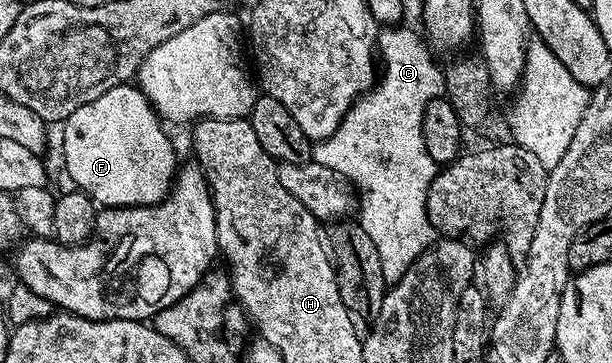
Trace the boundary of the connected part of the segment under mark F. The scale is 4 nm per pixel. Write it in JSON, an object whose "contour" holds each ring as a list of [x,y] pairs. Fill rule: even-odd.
{"contour":[[[122,83],[120,87],[109,89],[109,93],[101,93],[97,101],[81,105],[77,113],[62,120],[62,166],[73,177],[74,186],[94,199],[100,208],[152,207],[155,203],[162,203],[171,194],[171,184],[175,182],[177,174],[175,147],[163,132],[162,125],[160,116],[138,86]]]}

